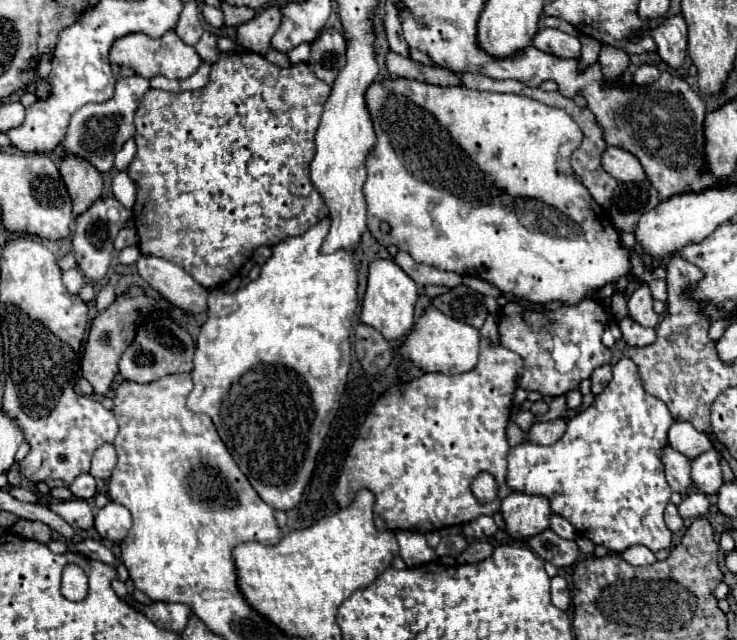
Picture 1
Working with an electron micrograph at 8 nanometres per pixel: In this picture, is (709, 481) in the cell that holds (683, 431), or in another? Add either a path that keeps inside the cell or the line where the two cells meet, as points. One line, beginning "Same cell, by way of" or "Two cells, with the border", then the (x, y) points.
Two cells, with the border (690, 461), (697, 458), (697, 456), (703, 454), (703, 452), (708, 452), (709, 450), (716, 448)

